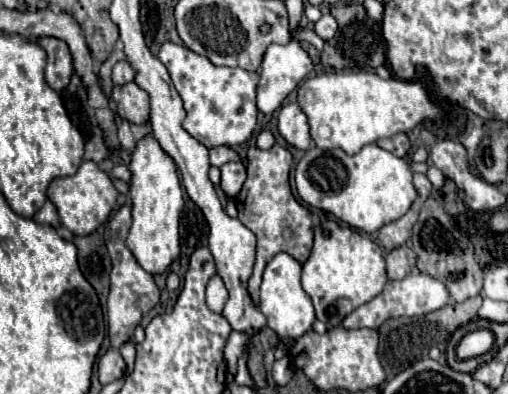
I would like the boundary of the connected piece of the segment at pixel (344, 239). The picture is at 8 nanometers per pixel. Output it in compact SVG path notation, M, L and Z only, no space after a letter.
M326 219L314 229L314 245L302 265L302 289L310 295L322 323L338 327L350 311L380 295L386 281L382 249L374 241L334 219Z

